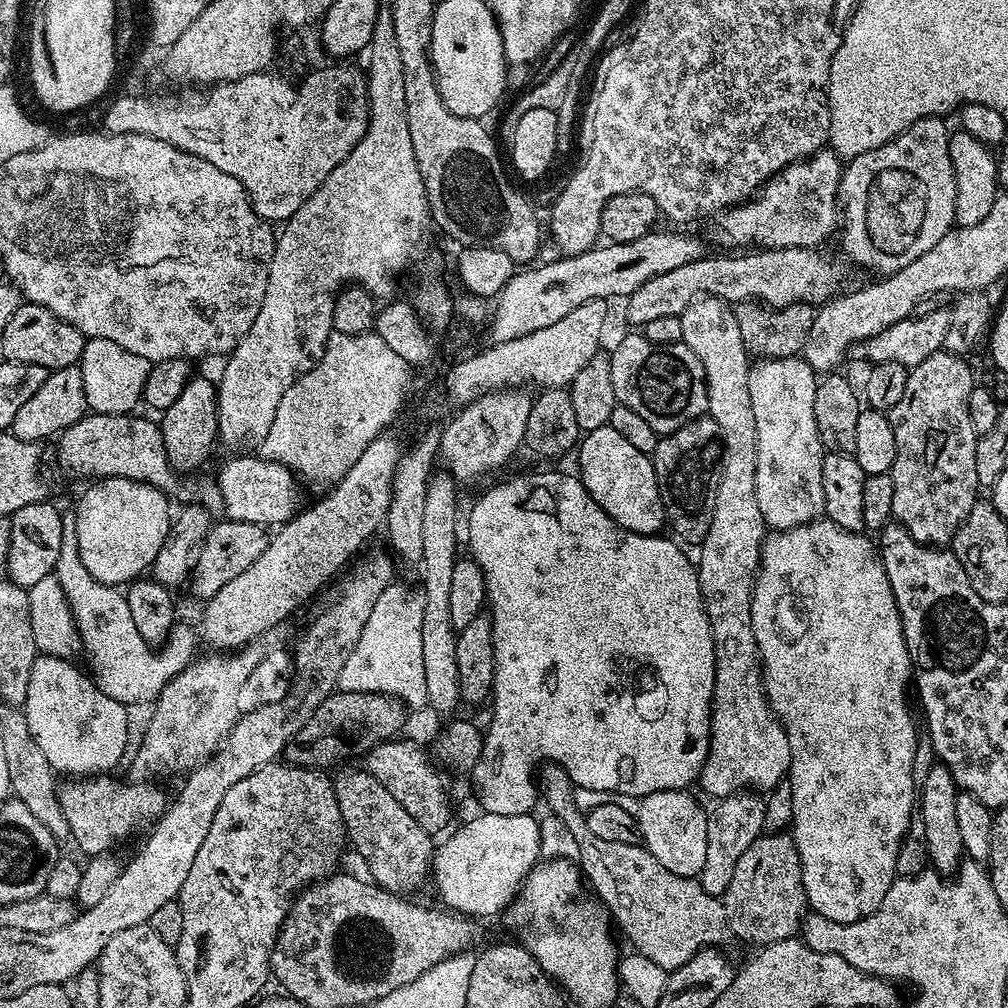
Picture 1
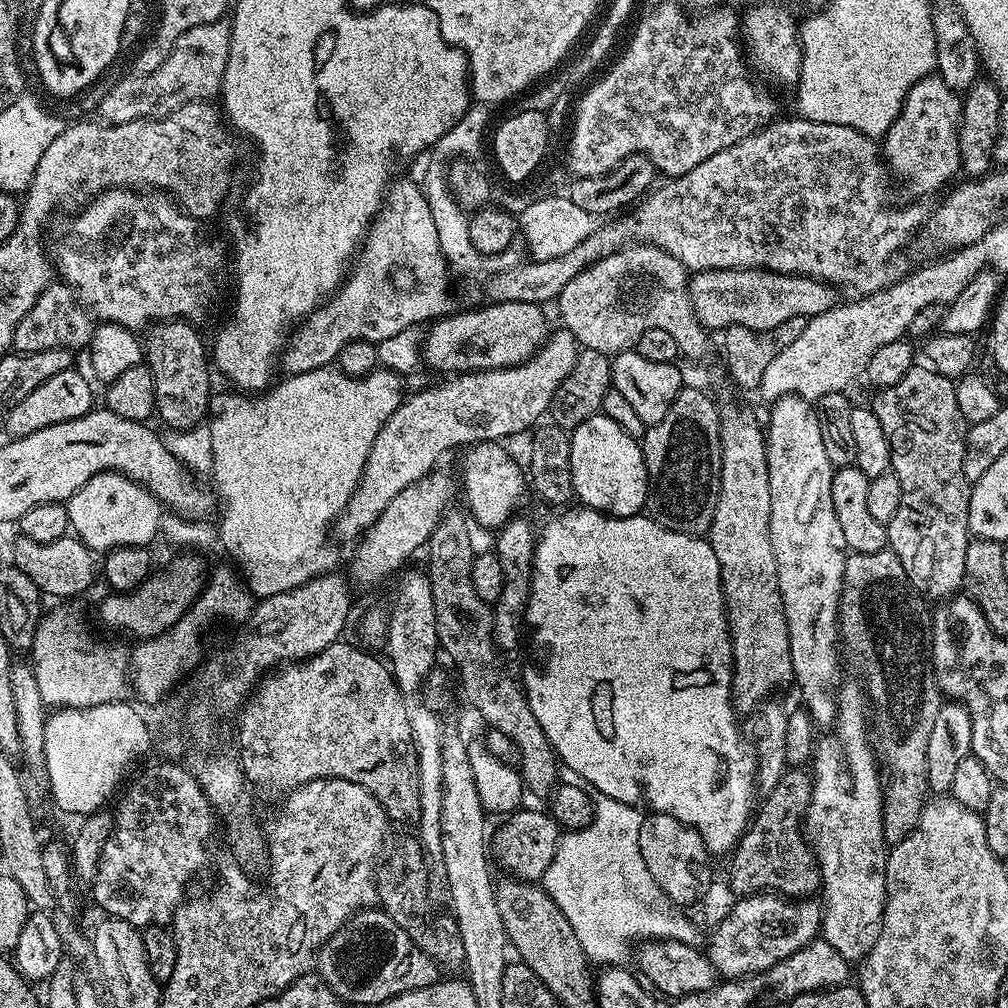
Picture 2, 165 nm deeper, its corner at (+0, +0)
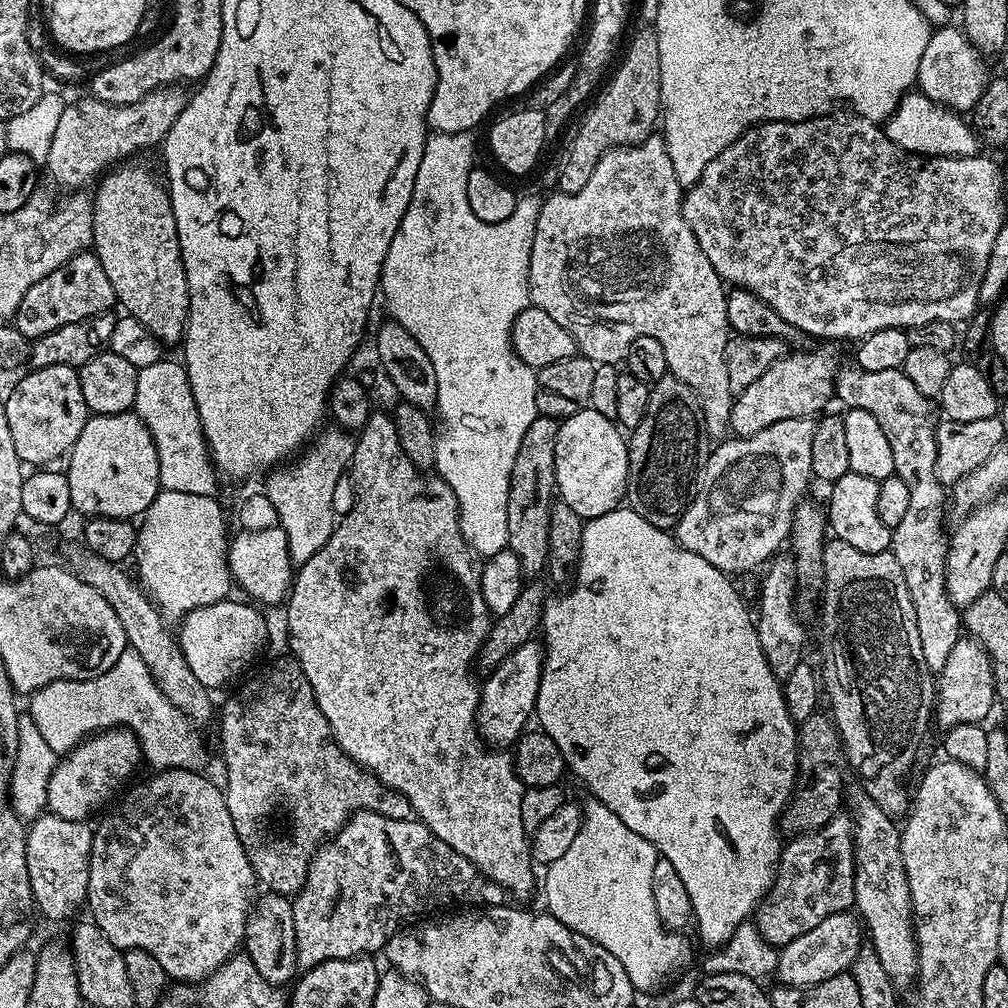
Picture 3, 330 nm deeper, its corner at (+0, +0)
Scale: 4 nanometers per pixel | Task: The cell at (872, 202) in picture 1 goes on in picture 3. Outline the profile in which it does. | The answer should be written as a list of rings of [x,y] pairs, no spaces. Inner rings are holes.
[[[937,27],[930,42],[926,42],[926,50],[922,50],[922,62],[918,62],[915,87],[935,104],[943,104],[945,108],[951,108],[954,112],[968,114],[978,102],[986,83],[986,60],[964,37],[959,27],[952,27]]]

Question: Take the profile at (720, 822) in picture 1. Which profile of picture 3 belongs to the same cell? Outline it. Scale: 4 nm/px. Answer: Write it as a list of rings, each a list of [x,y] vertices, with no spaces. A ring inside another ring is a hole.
[[[780,554],[767,565],[768,573],[760,584],[760,605],[754,608],[754,619],[758,630],[758,642],[762,642],[762,654],[770,662],[770,670],[783,678],[805,659],[804,628],[796,617],[796,562],[791,555]]]

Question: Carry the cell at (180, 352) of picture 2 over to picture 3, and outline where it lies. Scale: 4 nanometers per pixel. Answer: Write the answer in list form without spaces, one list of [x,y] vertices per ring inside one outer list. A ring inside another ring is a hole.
[[[136,162],[105,171],[95,185],[96,196],[91,197],[90,248],[98,262],[102,262],[110,286],[114,286],[116,304],[142,322],[161,345],[179,345],[184,339],[184,323],[188,317],[188,287],[172,199],[161,181],[159,184],[146,169],[132,163]]]

